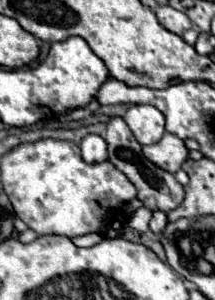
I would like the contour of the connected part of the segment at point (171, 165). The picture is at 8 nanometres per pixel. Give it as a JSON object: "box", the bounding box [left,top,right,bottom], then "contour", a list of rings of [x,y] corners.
{"box":[141,134,189,174],"contour":[[[165,134],[157,144],[143,146],[141,150],[149,162],[171,174],[175,174],[181,168],[181,164],[189,158],[189,150],[185,148],[183,140],[173,134]]]}

